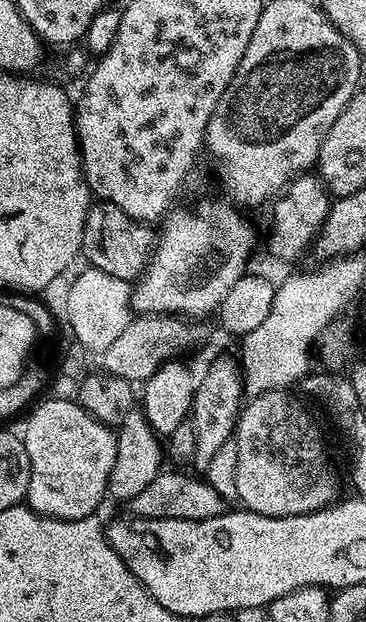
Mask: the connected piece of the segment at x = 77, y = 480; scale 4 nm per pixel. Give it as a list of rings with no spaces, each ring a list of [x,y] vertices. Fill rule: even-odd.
[[[53,397],[43,401],[34,404],[24,418],[23,440],[29,460],[29,486],[25,496],[28,508],[44,517],[64,521],[94,516],[101,500],[106,500],[111,467],[115,467],[116,432],[96,421],[76,400]]]

